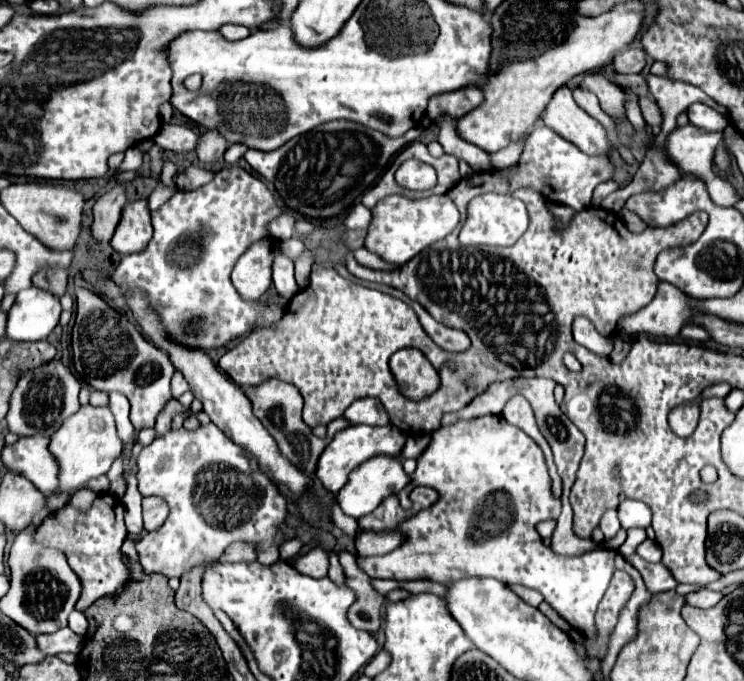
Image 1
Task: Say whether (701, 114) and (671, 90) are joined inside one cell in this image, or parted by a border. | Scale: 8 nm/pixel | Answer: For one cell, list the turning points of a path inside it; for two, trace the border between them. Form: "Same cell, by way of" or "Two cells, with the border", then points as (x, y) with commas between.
Two cells, with the border (687, 110), (687, 108), (690, 105), (693, 105), (697, 102), (702, 102), (706, 105), (712, 106), (714, 109), (717, 109), (721, 114), (726, 115)

